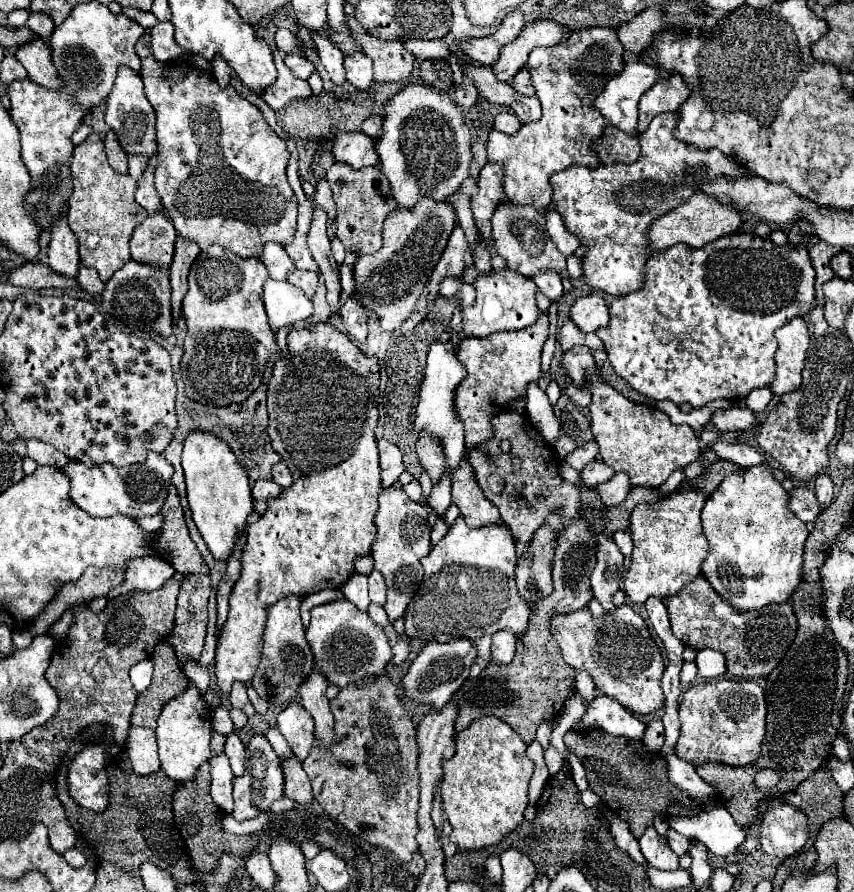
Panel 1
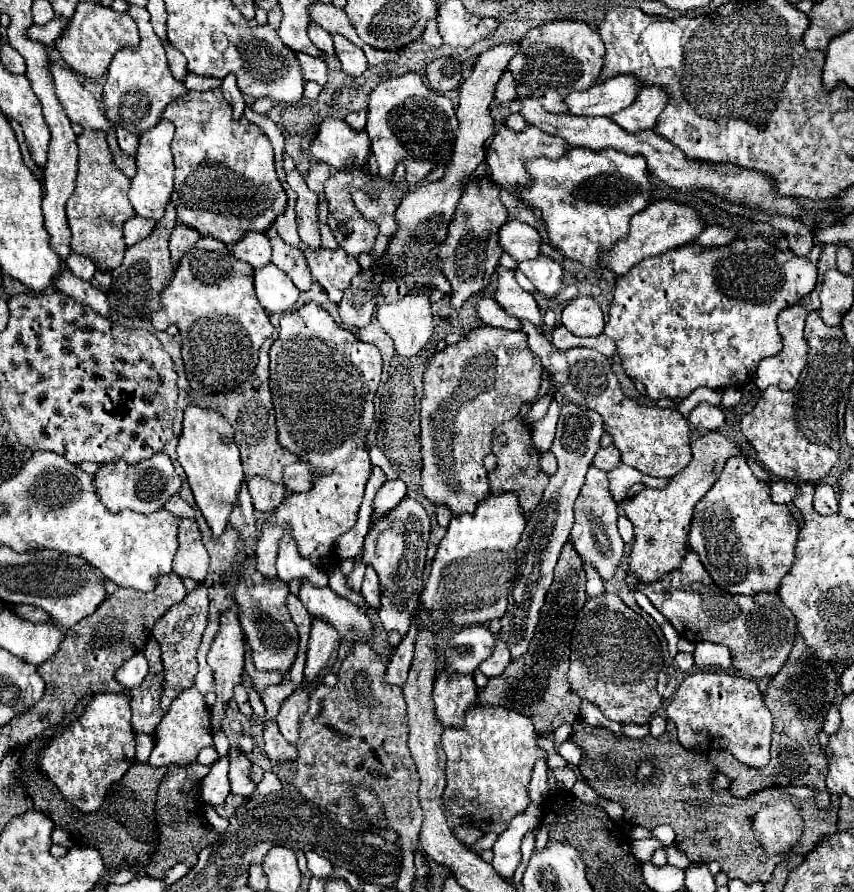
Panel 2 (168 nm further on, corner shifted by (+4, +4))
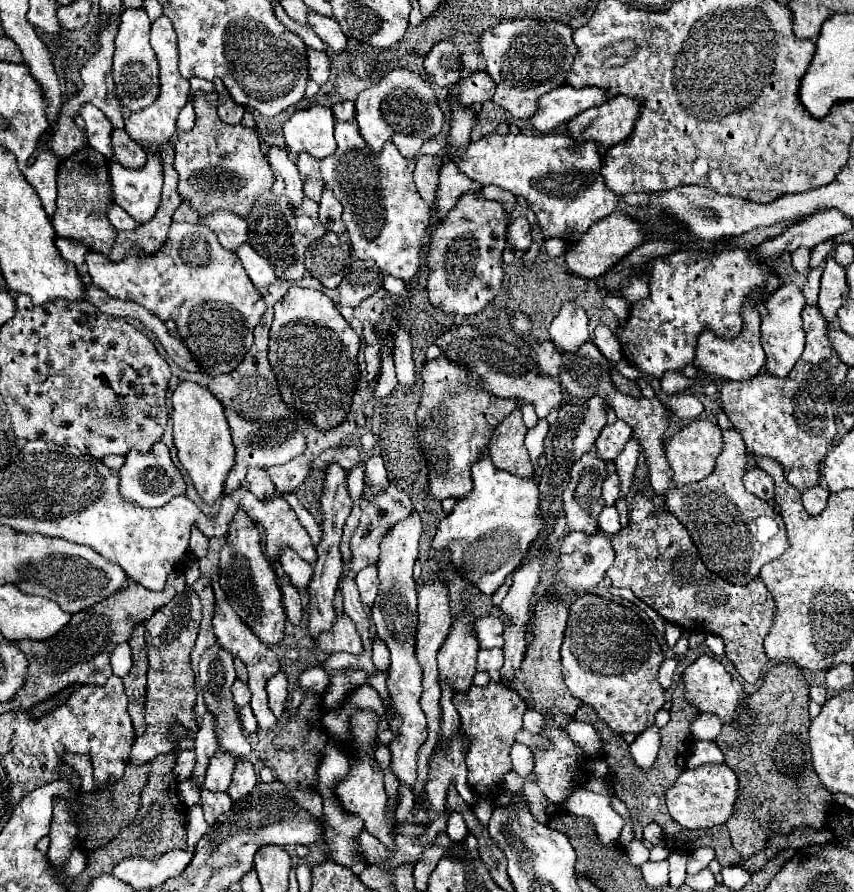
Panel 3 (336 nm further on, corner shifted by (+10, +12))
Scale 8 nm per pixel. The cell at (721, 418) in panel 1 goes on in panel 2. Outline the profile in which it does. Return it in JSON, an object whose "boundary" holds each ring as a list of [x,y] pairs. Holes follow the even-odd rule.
{"boundary":[[[698,404],[690,416],[688,416],[690,424],[704,428],[704,430],[718,430],[724,424],[724,412],[720,410],[720,406],[712,406],[712,404]]]}

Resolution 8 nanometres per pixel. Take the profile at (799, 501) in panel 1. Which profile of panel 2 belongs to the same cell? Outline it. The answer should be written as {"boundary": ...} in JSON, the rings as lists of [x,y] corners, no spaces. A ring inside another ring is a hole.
{"boundary":[[[774,480],[770,482],[770,500],[776,504],[790,504],[796,498],[796,484],[788,480]]]}

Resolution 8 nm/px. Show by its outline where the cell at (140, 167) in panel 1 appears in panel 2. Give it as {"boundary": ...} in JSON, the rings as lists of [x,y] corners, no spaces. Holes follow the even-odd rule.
{"boundary":[[[114,126],[116,128],[116,136],[118,136],[118,144],[120,144],[120,148],[124,150],[124,152],[128,152],[128,154],[136,154],[136,144],[138,144],[138,136],[134,136],[134,134],[130,134],[130,132],[126,132],[124,128],[118,128],[118,126]]]}

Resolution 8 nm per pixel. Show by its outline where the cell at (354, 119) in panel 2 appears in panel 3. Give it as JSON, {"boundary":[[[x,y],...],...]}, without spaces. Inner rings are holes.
{"boundary":[[[340,102],[340,104],[334,104],[334,106],[332,106],[332,112],[334,112],[334,118],[340,120],[340,122],[350,122],[350,120],[356,118],[354,102]]]}

